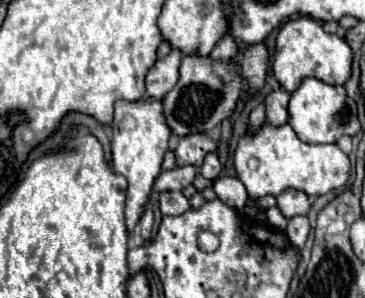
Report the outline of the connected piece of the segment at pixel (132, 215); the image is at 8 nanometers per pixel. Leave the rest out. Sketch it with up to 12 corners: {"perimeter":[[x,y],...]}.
{"perimeter":[[118,102],[112,170],[128,180],[134,234],[162,172],[162,102]]}

